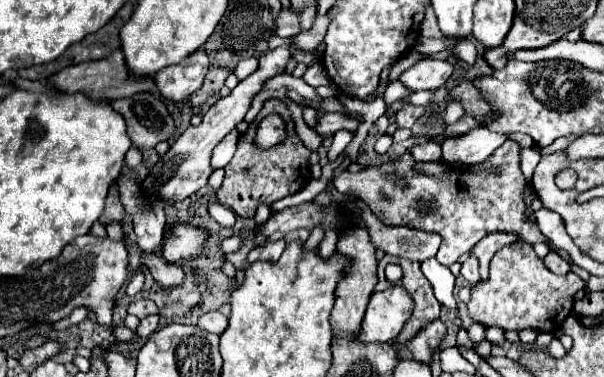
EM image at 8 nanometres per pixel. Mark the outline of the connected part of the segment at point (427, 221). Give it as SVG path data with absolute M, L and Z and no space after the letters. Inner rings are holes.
M507 140L503 146L499 146L489 160L485 160L479 166L471 168L451 168L449 176L445 180L421 176L413 172L413 156L407 152L395 162L387 162L381 166L369 166L361 172L341 172L331 180L331 184L343 192L343 194L355 194L357 198L365 200L369 208L379 216L381 222L391 226L409 226L417 230L437 232L443 236L441 248L437 252L437 260L443 266L451 266L459 260L461 254L469 252L479 240L483 240L491 232L507 232L515 234L519 240L525 240L529 244L543 242L551 250L557 252L557 248L551 244L549 238L539 230L539 226L525 216L525 202L523 202L523 188L527 184L523 172L521 172L521 146L513 140ZM489 166L497 166L501 170L499 176L487 174L485 170ZM397 174L403 180L409 182L407 190L401 190L395 186L391 176Z

